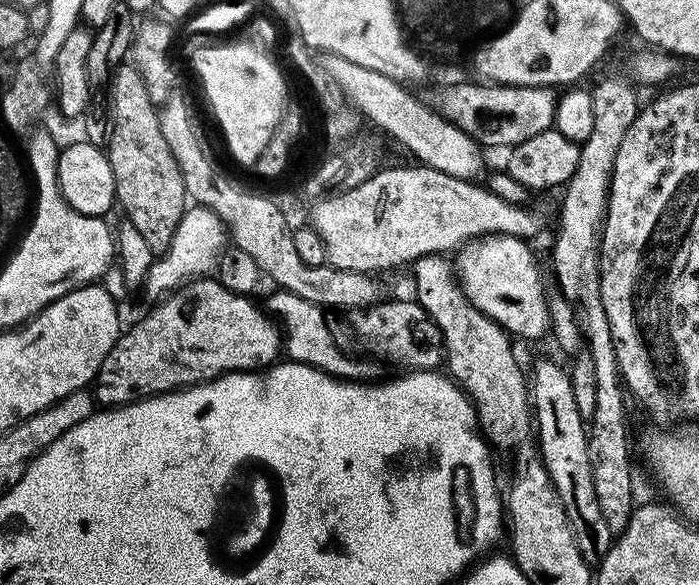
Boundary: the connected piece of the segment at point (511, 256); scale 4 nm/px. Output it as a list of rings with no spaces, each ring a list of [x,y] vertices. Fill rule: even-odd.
[[[482,236],[468,241],[459,249],[455,257],[454,268],[458,273],[461,287],[470,302],[500,325],[513,337],[521,336],[524,340],[536,340],[550,328],[548,300],[544,296],[544,284],[540,281],[540,268],[519,236]],[[476,272],[480,280],[475,280]]]

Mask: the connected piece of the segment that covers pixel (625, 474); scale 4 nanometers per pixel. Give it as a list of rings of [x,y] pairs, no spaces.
[[[615,351],[592,352],[595,377],[597,378],[597,401],[594,416],[590,421],[588,446],[590,467],[593,471],[594,489],[599,509],[605,518],[607,531],[619,537],[630,522],[633,509],[638,504],[636,492],[632,489],[632,452],[628,449],[628,420],[624,417],[625,389],[622,387],[620,364]]]

